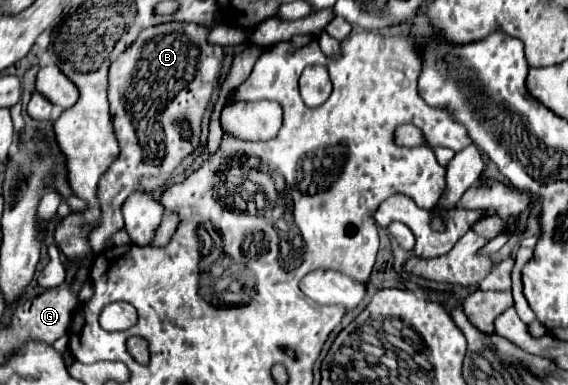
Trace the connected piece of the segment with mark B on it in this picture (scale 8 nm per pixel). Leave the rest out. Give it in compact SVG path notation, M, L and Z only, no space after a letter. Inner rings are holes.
M168 22L144 30L138 40L126 48L110 68L110 112L120 140L118 162L106 170L98 186L101 203L101 242L94 242L97 228L88 235L96 255L105 243L124 228L122 205L138 190L142 176L168 176L200 144L202 118L208 110L210 96L218 86L224 50L210 44L208 28L188 22Z

